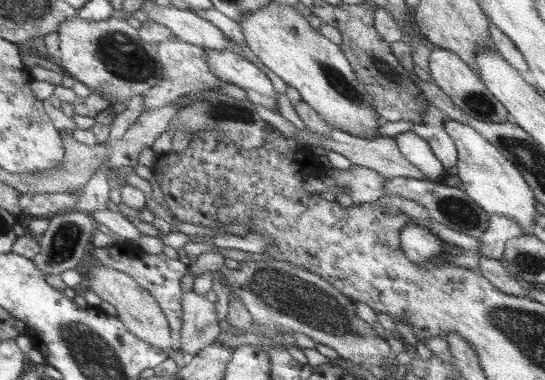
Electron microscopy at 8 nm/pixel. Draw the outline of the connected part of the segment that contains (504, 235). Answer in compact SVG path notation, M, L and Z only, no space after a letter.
M491 215L488 217L487 228L481 236L477 238L480 249L477 256L487 257L487 259L496 259L502 255L505 243L512 238L522 235L521 229L515 225L515 221L507 219L507 217L499 217L499 215Z

